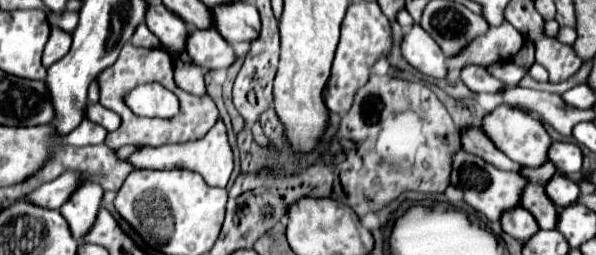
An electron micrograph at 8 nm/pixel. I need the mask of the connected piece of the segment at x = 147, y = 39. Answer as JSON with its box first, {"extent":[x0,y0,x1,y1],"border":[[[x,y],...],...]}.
{"extent":[133,24,161,48],"border":[[[139,24],[139,28],[135,30],[133,44],[135,46],[151,46],[151,48],[159,48],[161,46],[159,38],[155,34],[151,34],[151,30],[145,24]]]}

